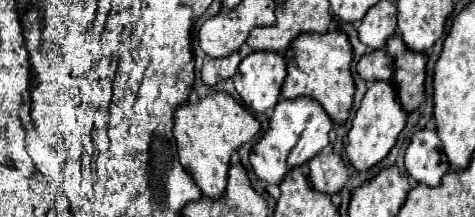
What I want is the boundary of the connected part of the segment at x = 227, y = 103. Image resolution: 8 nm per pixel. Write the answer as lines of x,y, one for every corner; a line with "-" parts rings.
211,93
197,103
183,103
175,109
173,135
177,139
181,165
193,175
195,183
207,197
219,197
227,185
231,153
255,137
259,121
229,93

